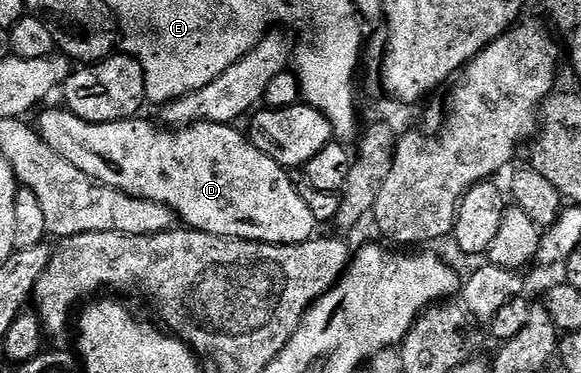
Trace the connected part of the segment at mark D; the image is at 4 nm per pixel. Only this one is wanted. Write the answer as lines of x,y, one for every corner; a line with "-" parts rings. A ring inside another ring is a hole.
66,108
46,109
42,110
37,129
45,143
100,185
171,209
184,226
237,241
259,241
263,245
299,245
316,236
313,211
309,211
305,199
301,199
288,170
269,159
269,155
261,152
244,134
242,137
238,128
201,122
172,131
167,127
158,129
153,122
144,119
91,125

